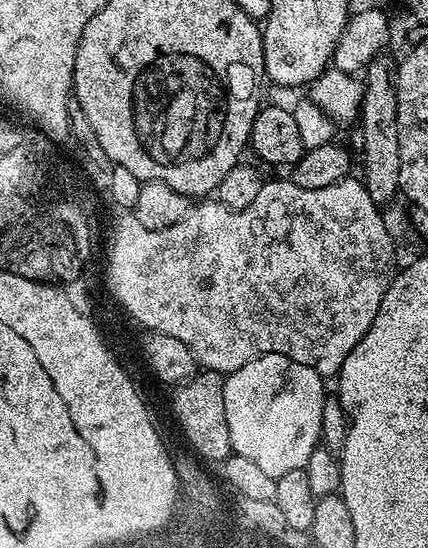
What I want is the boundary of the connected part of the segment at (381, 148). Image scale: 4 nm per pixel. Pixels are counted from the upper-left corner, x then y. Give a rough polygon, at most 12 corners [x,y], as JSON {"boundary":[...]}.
{"boundary":[[397,61],[362,76],[362,183],[378,206],[400,192]]}

